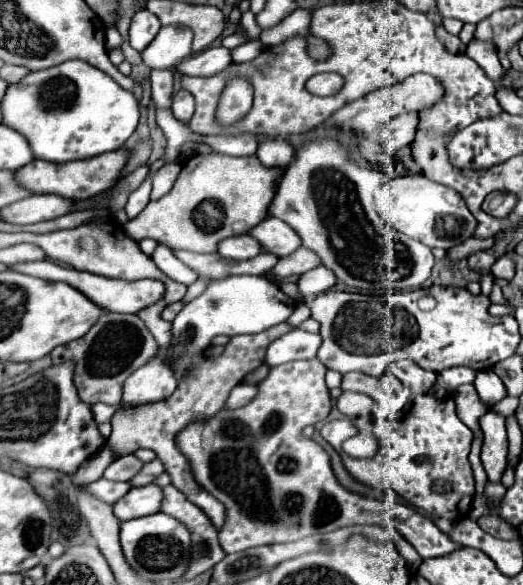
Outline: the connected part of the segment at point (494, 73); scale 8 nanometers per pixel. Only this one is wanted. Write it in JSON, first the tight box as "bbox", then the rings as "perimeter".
{"bbox":[466,39,505,81],"perimeter":[[[472,39],[467,45],[466,54],[476,61],[493,81],[499,81],[504,75],[505,70],[500,64],[499,55],[490,43]]]}

